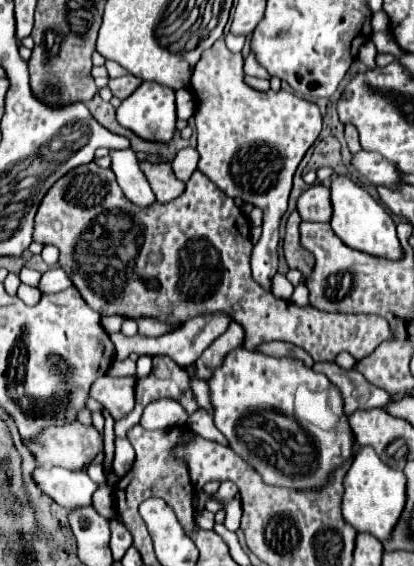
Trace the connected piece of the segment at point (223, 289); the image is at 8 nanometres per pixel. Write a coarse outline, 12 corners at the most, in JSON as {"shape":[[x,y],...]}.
{"shape":[[113,170],[61,176],[33,240],[101,316],[223,312],[243,348],[359,362],[375,314],[275,300],[251,224],[199,170],[137,208]]}

